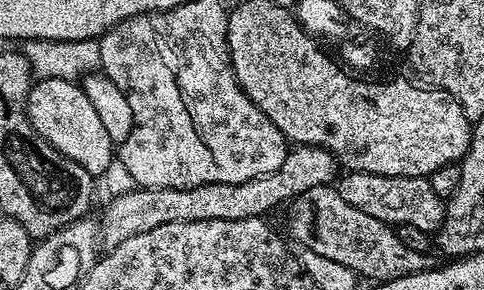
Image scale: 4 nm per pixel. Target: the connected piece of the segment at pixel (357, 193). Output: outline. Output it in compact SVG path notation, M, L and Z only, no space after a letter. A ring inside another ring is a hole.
M358 170L346 173L344 176L346 178L339 183L343 200L359 208L359 212L367 212L367 216L375 216L375 220L383 220L394 228L401 225L415 225L429 235L443 224L446 199L439 197L433 191L428 178L375 176Z

